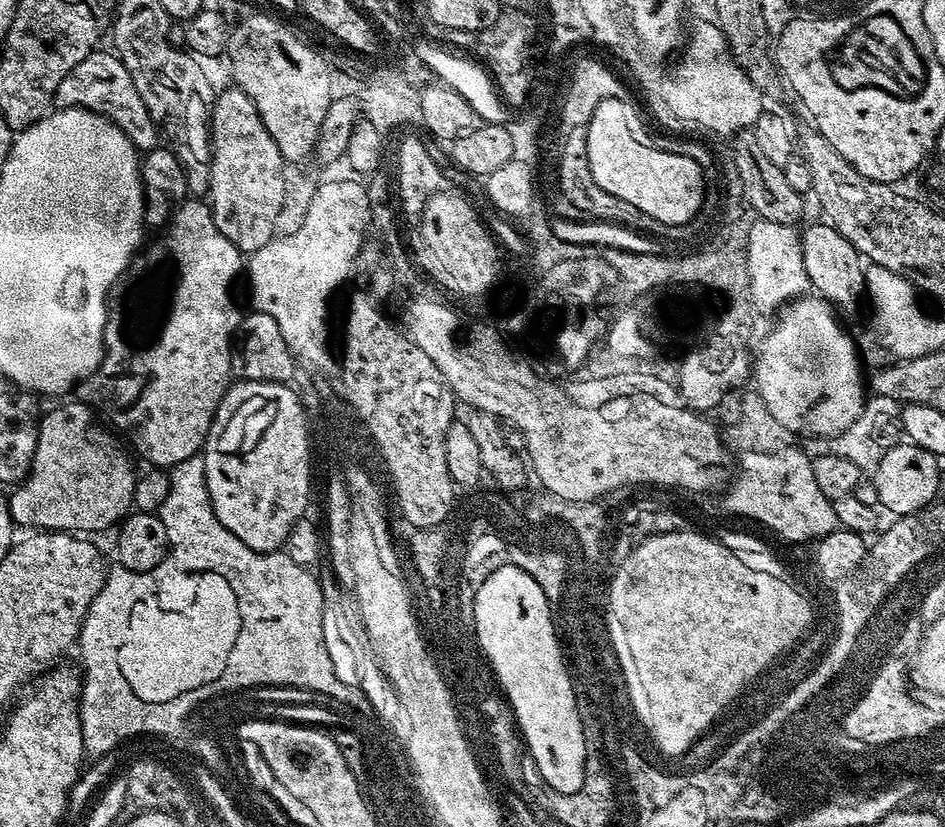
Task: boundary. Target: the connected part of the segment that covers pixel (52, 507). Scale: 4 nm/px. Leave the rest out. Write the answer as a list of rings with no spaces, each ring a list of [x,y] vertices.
[[[83,402],[71,403],[60,404],[39,417],[32,468],[8,496],[13,525],[25,524],[28,530],[92,534],[88,532],[119,525],[129,515],[137,473],[132,472],[132,464],[120,453],[119,446],[96,425],[93,409]]]

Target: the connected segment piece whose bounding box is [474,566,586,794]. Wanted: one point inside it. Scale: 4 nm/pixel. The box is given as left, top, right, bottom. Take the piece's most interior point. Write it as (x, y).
(516, 633)

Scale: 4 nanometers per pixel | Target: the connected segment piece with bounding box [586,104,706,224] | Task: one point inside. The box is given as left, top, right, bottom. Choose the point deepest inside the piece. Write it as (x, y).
(670, 187)

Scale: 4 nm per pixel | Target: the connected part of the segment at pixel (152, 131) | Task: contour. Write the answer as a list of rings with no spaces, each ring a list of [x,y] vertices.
[[[93,50],[89,56],[82,58],[82,62],[71,68],[62,82],[58,82],[55,107],[85,108],[96,112],[124,131],[126,138],[130,138],[137,150],[141,153],[148,152],[162,140],[154,118],[150,118],[150,110],[146,110],[146,102],[142,102],[142,94],[138,94],[138,86],[134,86],[134,78],[130,78],[130,70],[126,70],[119,55],[112,50],[100,51]]]

